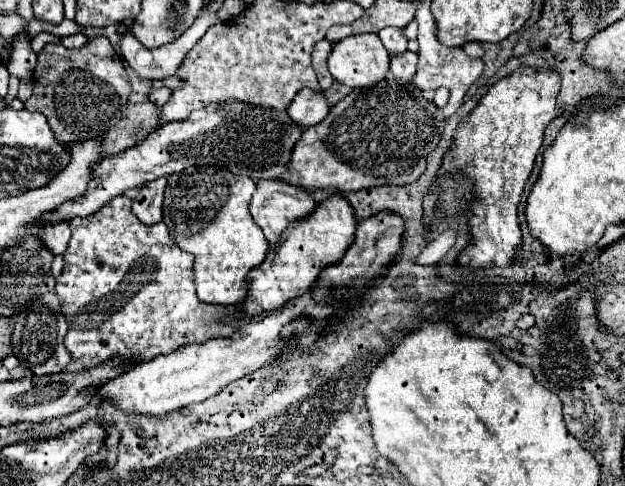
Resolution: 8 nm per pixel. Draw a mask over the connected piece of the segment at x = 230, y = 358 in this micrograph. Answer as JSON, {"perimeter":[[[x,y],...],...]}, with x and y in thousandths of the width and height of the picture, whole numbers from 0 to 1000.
{"perimeter":[[[498,605],[478,609],[450,646],[427,650],[418,663],[402,663],[370,695],[341,695],[331,700],[328,708],[299,708],[267,733],[248,733],[238,745],[226,745],[190,770],[178,786],[168,786],[165,794],[149,794],[149,811],[178,827],[184,840],[197,844],[200,852],[213,848],[213,852],[251,856],[251,860],[261,860],[302,831],[325,827],[328,819],[347,811],[363,790],[437,745],[437,737],[443,737],[453,716],[466,712],[446,700],[446,679],[453,675],[453,667],[466,663],[466,654],[475,654],[478,646],[491,646],[510,667],[514,654],[526,654],[533,646],[530,630],[501,621],[494,609]]]}

